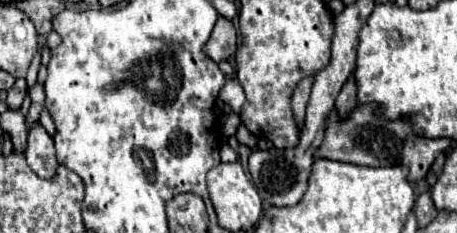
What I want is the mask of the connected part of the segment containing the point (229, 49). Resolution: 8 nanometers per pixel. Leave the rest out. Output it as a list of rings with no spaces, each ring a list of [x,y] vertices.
[[[219,16],[219,20],[211,32],[211,38],[205,44],[205,54],[211,60],[221,62],[221,60],[231,58],[235,54],[235,48],[237,48],[237,30],[231,20]]]

